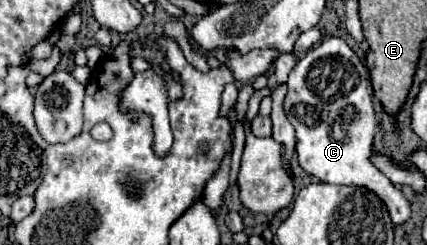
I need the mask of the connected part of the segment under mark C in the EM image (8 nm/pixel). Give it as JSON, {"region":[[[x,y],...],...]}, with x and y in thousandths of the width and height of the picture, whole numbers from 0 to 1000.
{"region":[[[768,151],[693,257],[670,339],[674,388],[665,404],[665,445],[693,527],[703,682],[745,722],[754,747],[867,771],[899,820],[918,902],[927,918],[946,910],[960,886],[956,812],[867,657],[881,478],[871,437],[867,298],[838,224],[810,184],[806,159]]]}

